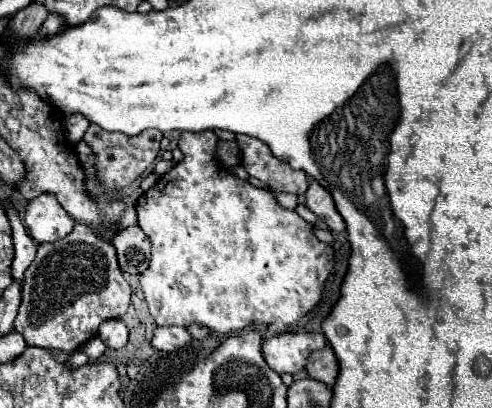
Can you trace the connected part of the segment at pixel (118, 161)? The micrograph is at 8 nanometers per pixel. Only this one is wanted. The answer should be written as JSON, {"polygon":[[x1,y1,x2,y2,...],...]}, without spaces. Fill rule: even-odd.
{"polygon":[[90,125,84,135,84,141,96,153,96,167,98,167,100,181,108,189,122,189,122,187,130,185,134,179,138,179,158,157,162,133,160,131,144,131,142,135,126,137,122,133,108,133,108,131,102,131,100,127]]}

